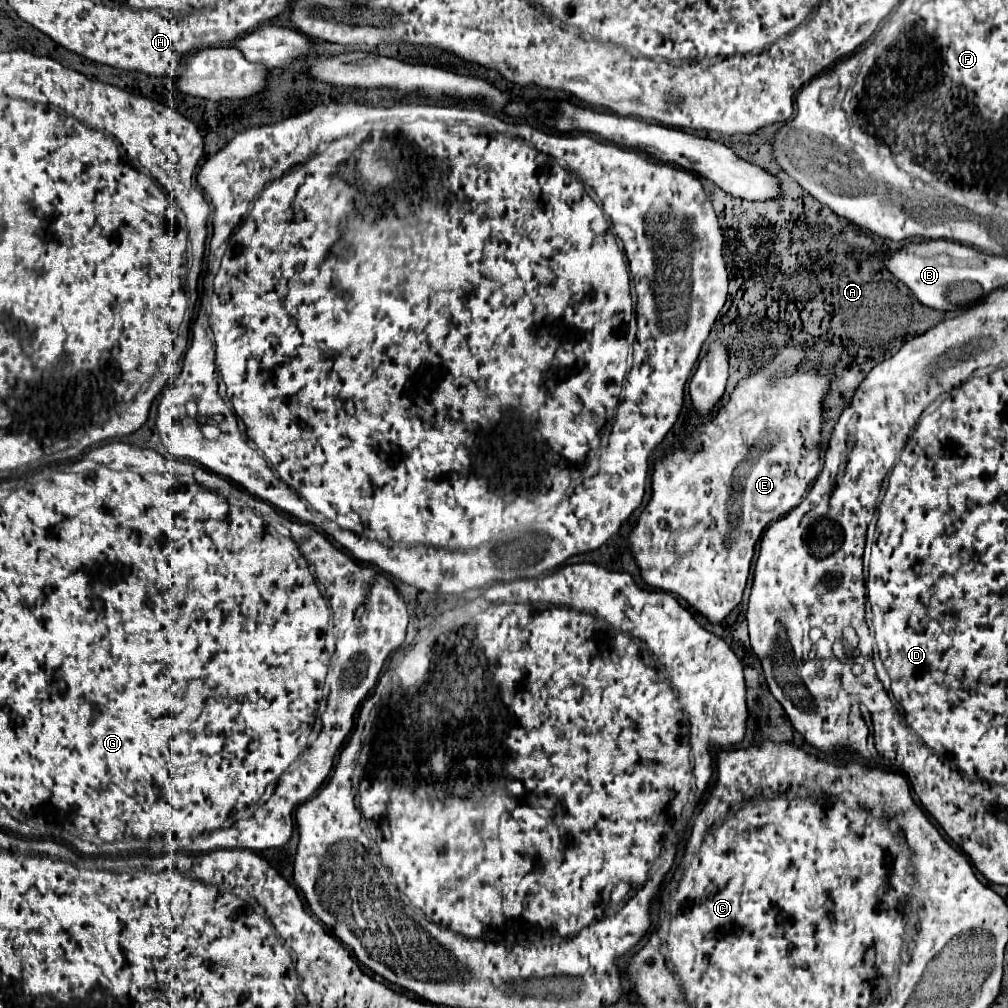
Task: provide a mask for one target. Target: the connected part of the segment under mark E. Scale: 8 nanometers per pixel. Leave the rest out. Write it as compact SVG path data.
M787 347L781 351L781 355L765 369L761 369L759 373L743 379L737 389L733 391L731 399L727 405L723 405L719 409L719 413L705 421L703 425L697 427L697 433L687 441L687 445L679 447L675 445L675 449L665 455L661 461L655 463L655 473L653 473L653 495L649 505L643 509L635 529L631 531L629 543L631 543L631 551L633 557L641 569L641 577L647 585L651 587L659 587L663 591L669 593L679 593L689 605L693 605L699 613L703 613L711 623L719 623L723 621L741 601L745 583L747 583L747 575L749 575L749 567L751 567L751 555L755 551L755 543L759 541L761 533L777 519L781 519L785 513L789 513L793 507L797 507L809 487L809 483L817 477L817 473L821 471L821 461L819 461L819 439L821 439L821 401L825 399L827 391L829 391L829 379L815 375L813 371L807 373L797 373L797 375L787 375L789 371L795 371L799 367L799 361L803 357L811 357L817 359L815 353L803 353L803 347Z

